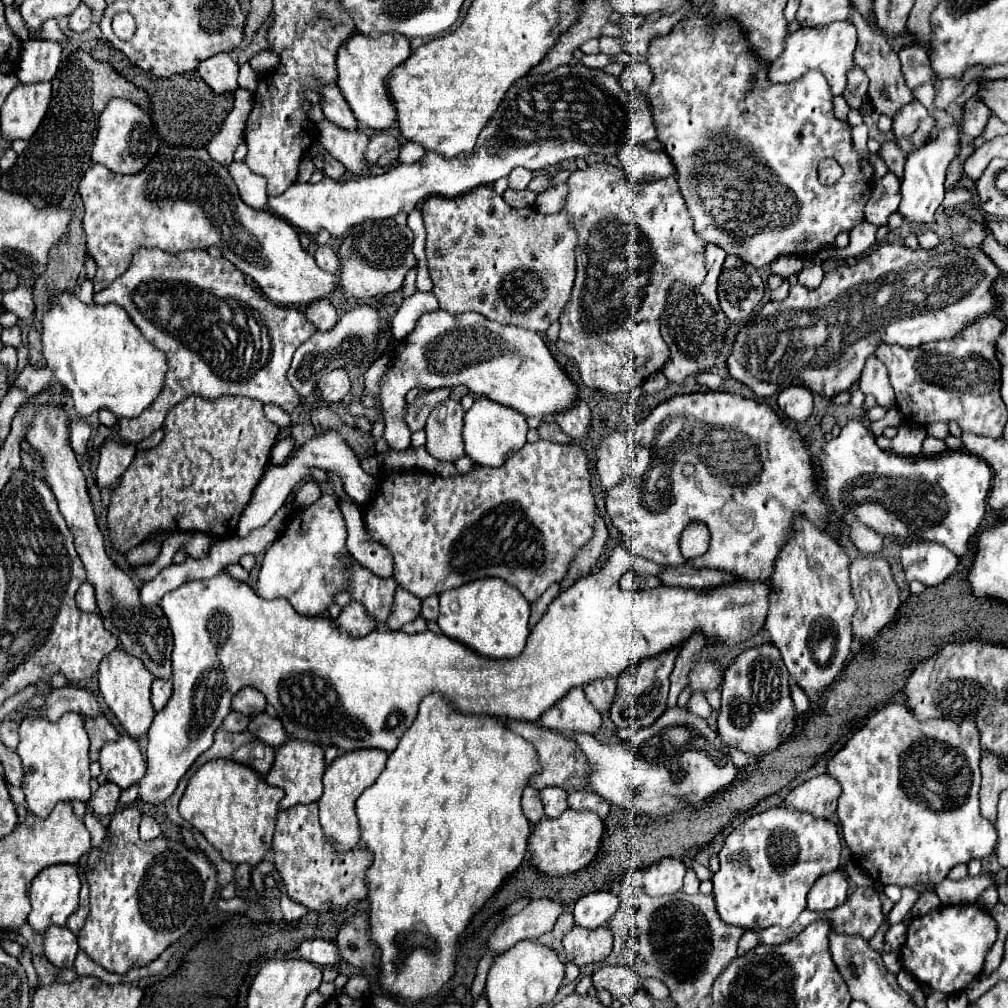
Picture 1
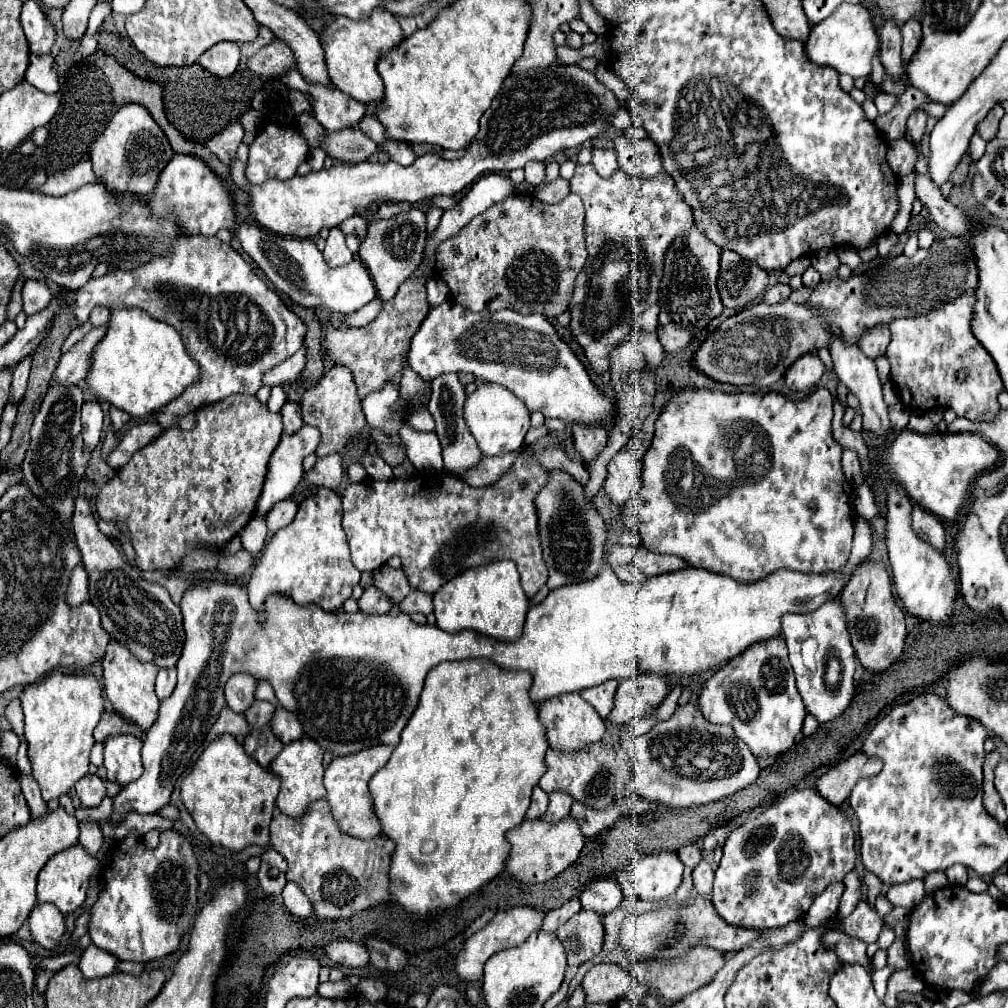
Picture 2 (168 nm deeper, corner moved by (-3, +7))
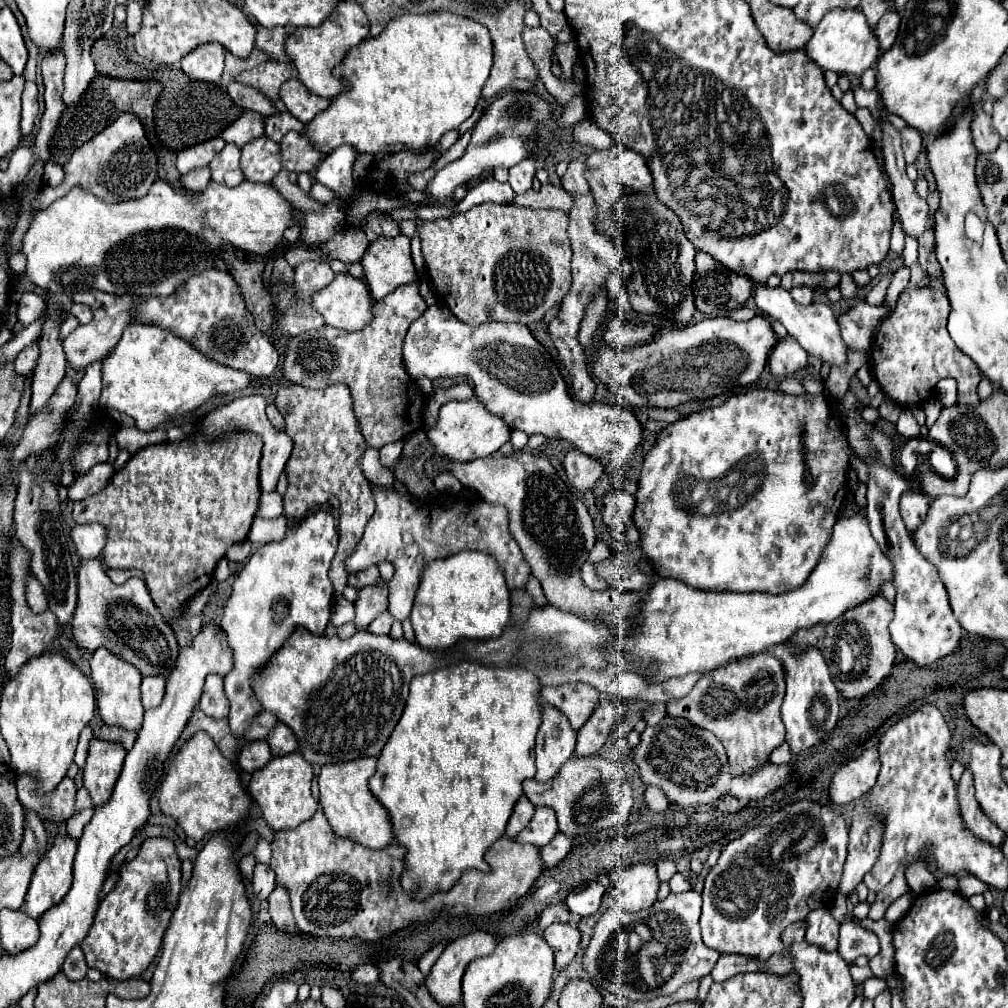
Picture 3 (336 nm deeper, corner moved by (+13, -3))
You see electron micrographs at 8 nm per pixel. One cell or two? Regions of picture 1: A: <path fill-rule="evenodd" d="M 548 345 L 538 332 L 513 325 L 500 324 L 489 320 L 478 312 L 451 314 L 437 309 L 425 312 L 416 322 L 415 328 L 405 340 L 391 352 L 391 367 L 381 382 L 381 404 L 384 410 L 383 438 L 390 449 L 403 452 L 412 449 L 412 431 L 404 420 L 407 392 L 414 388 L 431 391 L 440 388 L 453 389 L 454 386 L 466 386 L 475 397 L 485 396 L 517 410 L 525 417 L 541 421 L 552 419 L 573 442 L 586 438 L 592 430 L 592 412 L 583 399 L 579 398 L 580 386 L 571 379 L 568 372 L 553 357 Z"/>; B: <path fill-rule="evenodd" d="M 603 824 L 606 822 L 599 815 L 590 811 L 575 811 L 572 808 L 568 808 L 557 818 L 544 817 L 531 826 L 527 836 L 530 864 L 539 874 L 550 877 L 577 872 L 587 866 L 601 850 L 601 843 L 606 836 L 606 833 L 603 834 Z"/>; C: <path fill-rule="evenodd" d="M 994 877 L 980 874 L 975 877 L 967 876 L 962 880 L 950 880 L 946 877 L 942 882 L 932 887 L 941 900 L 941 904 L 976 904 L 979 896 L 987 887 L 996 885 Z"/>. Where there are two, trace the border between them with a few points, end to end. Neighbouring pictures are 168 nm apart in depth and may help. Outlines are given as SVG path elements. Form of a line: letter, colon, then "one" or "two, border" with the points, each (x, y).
A: two, border (579, 398), (568, 410), (551, 418)
B: one
C: one

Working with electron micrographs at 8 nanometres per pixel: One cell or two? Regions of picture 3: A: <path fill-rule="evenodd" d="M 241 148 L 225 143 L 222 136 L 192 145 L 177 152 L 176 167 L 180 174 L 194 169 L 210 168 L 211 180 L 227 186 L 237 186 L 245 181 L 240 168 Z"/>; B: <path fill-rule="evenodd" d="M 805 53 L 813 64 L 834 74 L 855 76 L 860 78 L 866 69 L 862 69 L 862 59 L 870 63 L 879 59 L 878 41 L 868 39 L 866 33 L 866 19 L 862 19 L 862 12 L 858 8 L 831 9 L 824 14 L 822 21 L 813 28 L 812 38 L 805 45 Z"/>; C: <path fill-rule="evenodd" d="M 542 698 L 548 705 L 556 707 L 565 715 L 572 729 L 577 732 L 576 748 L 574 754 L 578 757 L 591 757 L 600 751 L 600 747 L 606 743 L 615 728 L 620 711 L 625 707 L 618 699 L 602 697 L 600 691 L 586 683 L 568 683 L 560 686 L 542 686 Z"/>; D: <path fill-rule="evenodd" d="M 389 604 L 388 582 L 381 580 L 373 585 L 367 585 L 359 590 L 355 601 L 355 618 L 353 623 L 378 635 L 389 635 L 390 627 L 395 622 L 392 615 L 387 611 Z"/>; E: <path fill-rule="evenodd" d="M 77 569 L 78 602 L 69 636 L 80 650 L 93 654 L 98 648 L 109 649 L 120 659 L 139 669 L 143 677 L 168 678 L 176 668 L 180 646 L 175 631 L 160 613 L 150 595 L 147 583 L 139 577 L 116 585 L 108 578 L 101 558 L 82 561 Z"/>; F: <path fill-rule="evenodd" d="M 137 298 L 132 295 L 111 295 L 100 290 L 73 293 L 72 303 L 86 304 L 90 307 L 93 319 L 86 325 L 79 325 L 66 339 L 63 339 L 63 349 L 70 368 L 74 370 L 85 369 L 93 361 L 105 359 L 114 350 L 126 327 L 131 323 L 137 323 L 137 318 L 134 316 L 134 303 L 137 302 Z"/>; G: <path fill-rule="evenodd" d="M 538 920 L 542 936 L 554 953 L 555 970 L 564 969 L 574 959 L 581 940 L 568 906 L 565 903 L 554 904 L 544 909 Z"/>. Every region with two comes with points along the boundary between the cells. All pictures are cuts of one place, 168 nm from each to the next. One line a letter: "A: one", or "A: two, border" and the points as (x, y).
A: two, border (226, 143), (209, 161), (207, 166)
B: one
C: two, border (602, 697), (591, 715), (576, 731)
D: two, border (386, 610), (376, 616), (365, 627), (365, 630)
E: one
F: one
G: two, border (571, 922), (553, 922), (543, 930)

